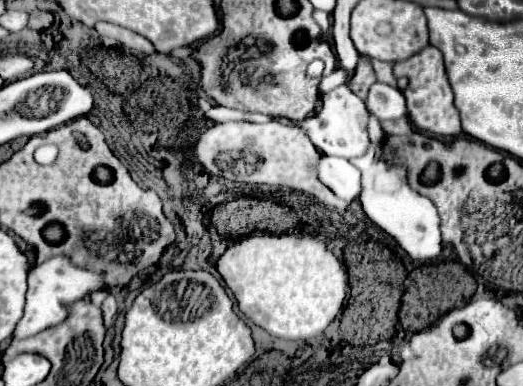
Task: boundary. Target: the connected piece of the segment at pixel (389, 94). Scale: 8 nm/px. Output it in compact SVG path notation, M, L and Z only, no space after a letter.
M382 82L372 84L372 88L368 92L366 108L370 114L376 114L380 120L394 120L394 118L407 116L406 102L402 91Z

